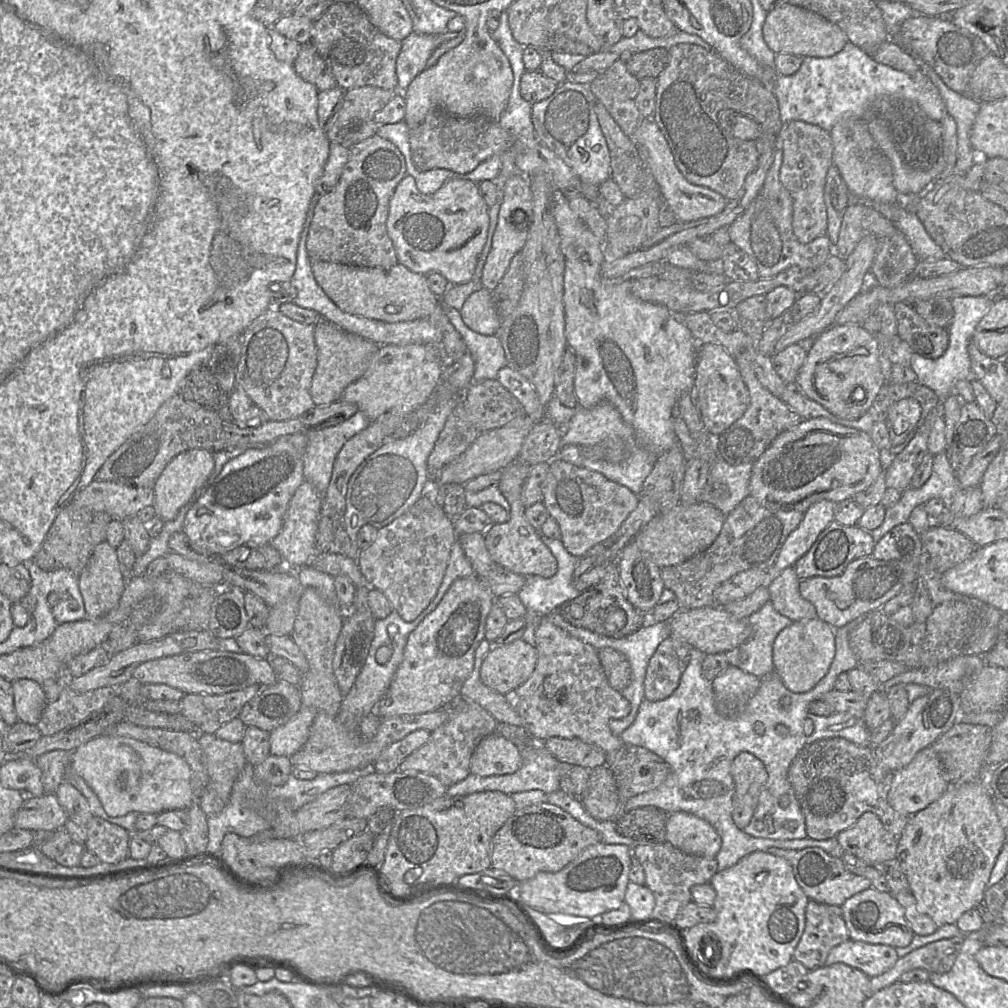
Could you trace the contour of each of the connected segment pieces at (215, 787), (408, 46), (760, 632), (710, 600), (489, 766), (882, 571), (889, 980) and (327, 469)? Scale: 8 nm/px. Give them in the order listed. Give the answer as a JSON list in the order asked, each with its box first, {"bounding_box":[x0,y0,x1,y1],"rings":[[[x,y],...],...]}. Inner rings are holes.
[{"bounding_box":[197,733,247,817],"rings":[[[200,733],[197,741],[202,748],[202,763],[208,776],[197,803],[209,817],[225,808],[234,782],[247,760],[241,743],[231,743],[206,733]]]},{"bounding_box":[396,32,459,92],"rings":[[[412,32],[401,43],[396,60],[396,74],[399,91],[404,92],[414,78],[426,69],[426,62],[433,51],[442,43],[456,38],[459,33],[420,34]]]},{"bounding_box":[724,602,793,678],"rings":[[[768,602],[747,617],[752,628],[750,637],[739,647],[724,653],[729,665],[762,678],[774,671],[772,648],[775,638],[793,621],[777,612]],[[740,650],[747,653],[747,659],[741,660]]]},{"bounding_box":[660,495,804,610],"rings":[[[749,495],[726,515],[719,535],[708,548],[678,565],[661,568],[660,573],[664,586],[673,591],[680,610],[713,605],[715,604],[715,590],[735,574],[751,569],[769,571],[774,565],[785,540],[799,526],[803,517],[804,513],[797,510],[769,510],[756,498]]]},{"bounding_box":[470,732,523,777],"rings":[[[495,732],[480,741],[470,763],[470,773],[481,777],[515,773],[523,764],[520,748]]]},{"bounding_box":[800,557,905,629],"rings":[[[867,557],[853,560],[838,576],[814,576],[800,580],[801,596],[813,604],[816,616],[834,629],[842,627],[859,616],[879,610],[896,596],[905,585],[903,566],[898,561],[883,561]]]},{"bounding_box":[870,934,966,993],"rings":[[[966,934],[942,939],[920,947],[899,958],[885,973],[870,978],[870,993],[875,993],[899,981],[901,975],[913,969],[925,969],[929,973],[943,974],[951,970]]]},{"bounding_box":[303,411,371,496],"rings":[[[360,411],[331,427],[307,432],[303,453],[304,480],[324,496],[332,476],[336,456],[343,445],[371,421]]]}]

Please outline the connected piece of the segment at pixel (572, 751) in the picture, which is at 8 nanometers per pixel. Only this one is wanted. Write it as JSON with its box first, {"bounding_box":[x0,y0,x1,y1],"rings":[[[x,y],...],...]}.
{"bounding_box":[542,737,607,770],"rings":[[[552,737],[542,741],[542,744],[561,763],[582,766],[588,770],[607,764],[607,755],[601,748],[580,739]]]}

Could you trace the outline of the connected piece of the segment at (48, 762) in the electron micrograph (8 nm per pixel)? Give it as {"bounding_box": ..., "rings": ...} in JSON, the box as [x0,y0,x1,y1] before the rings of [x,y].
{"bounding_box":[35,750,70,794],"rings":[[[53,750],[39,756],[35,761],[42,773],[42,785],[45,794],[53,794],[69,767],[70,753],[65,750]]]}

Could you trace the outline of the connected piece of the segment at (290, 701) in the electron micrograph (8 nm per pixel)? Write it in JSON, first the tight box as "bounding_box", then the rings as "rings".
{"bounding_box":[238,681,301,732],"rings":[[[277,681],[261,690],[241,709],[238,717],[246,727],[272,732],[287,723],[301,708],[299,687]]]}

